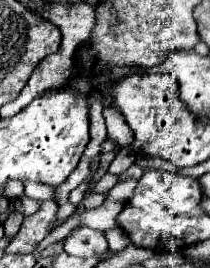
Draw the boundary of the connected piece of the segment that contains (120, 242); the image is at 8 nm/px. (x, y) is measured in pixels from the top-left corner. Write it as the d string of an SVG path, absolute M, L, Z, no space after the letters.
M118 228L118 232L106 232L106 240L110 244L110 250L114 250L114 252L124 250L130 244L130 238L124 234L122 228Z

